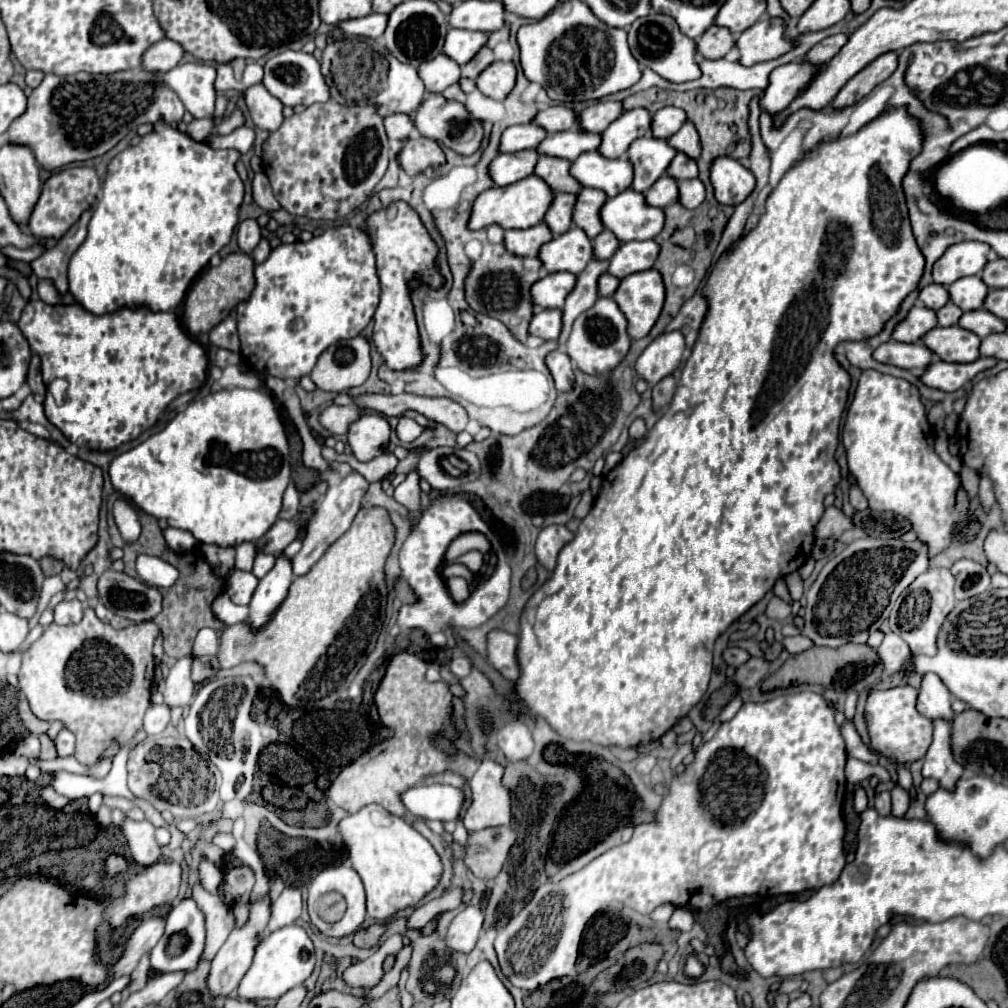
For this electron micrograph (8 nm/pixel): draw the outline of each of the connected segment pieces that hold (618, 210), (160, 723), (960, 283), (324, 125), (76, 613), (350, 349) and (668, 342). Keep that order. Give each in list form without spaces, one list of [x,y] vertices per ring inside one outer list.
[[[629,188],[605,202],[601,220],[613,234],[617,234],[619,242],[633,242],[655,238],[663,230],[665,212],[663,208],[649,206],[641,192]]]
[[[151,704],[147,714],[145,714],[145,732],[147,734],[161,734],[171,722],[171,716],[169,716],[169,708],[165,704]]]
[[[979,276],[959,278],[947,290],[951,294],[951,302],[957,304],[957,306],[961,306],[963,312],[983,308],[987,292],[989,292],[989,288],[985,286],[985,282]]]
[[[329,100],[325,104],[313,104],[309,106],[305,112],[301,114],[293,114],[291,118],[285,118],[281,128],[271,132],[269,138],[263,144],[263,172],[267,174],[273,194],[279,200],[281,208],[285,208],[287,212],[291,212],[293,216],[307,216],[307,218],[315,218],[315,220],[337,220],[347,216],[349,212],[353,212],[353,208],[359,208],[375,190],[377,182],[383,178],[387,164],[389,164],[389,144],[387,144],[387,134],[385,134],[385,126],[383,126],[383,116],[377,114],[375,106],[343,106],[335,100]]]
[[[63,600],[55,606],[55,622],[57,624],[77,624],[81,620],[83,604],[75,600]]]
[[[363,336],[341,340],[325,350],[317,360],[311,380],[327,392],[345,392],[361,386],[371,370],[369,342]]]
[[[669,332],[657,336],[637,358],[637,374],[651,386],[655,386],[665,376],[671,376],[679,370],[683,360],[685,340],[681,332]]]

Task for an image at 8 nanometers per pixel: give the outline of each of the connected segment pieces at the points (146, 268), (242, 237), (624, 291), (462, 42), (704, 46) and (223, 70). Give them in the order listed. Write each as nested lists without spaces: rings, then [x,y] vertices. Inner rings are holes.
[[[159,120],[153,124],[153,130],[145,136],[141,136],[141,142],[137,146],[129,146],[123,152],[119,152],[107,166],[107,178],[101,186],[101,198],[95,206],[95,212],[91,216],[89,222],[89,232],[85,242],[77,248],[77,252],[73,254],[71,262],[69,262],[69,292],[75,296],[75,300],[89,312],[93,314],[111,314],[117,312],[121,308],[149,308],[151,312],[167,312],[167,310],[175,310],[185,294],[187,288],[191,286],[193,278],[209,264],[209,258],[213,254],[217,254],[223,246],[229,244],[233,230],[239,222],[239,206],[243,202],[243,182],[235,170],[235,162],[239,160],[241,152],[227,148],[227,150],[215,150],[211,148],[205,140],[203,142],[195,142],[189,134],[173,128],[171,124],[167,124],[165,120]]]
[[[245,220],[245,222],[241,222],[239,230],[237,230],[237,240],[239,240],[239,248],[245,254],[251,254],[253,248],[261,240],[261,227],[257,224],[257,220]]]
[[[655,268],[631,274],[621,280],[613,298],[629,320],[629,336],[633,340],[645,338],[657,322],[665,302],[663,278]]]
[[[449,30],[443,52],[453,58],[457,64],[467,64],[475,58],[475,54],[487,44],[489,34],[485,32],[471,32],[471,30]]]
[[[713,24],[699,40],[697,40],[697,52],[703,58],[715,60],[715,58],[723,58],[729,50],[735,48],[735,38],[727,28],[721,28],[717,24]]]
[[[231,62],[219,64],[219,68],[217,68],[217,80],[215,80],[215,86],[217,86],[217,90],[233,90],[233,88],[237,88],[237,82],[235,82],[235,78],[233,78]]]

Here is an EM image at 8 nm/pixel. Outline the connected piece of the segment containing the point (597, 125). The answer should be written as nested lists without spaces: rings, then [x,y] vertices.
[[[601,100],[597,104],[591,104],[579,114],[579,122],[583,130],[587,132],[603,132],[613,120],[617,120],[623,114],[623,104],[613,100]]]

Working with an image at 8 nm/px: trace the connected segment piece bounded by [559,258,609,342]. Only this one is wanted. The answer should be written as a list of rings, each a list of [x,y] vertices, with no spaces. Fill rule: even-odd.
[[[593,258],[587,268],[577,276],[577,284],[573,288],[573,292],[567,296],[565,306],[563,306],[563,332],[559,336],[559,342],[567,342],[569,330],[573,326],[573,320],[583,314],[585,310],[589,310],[597,300],[597,280],[603,272],[607,272],[609,260],[597,260]]]

